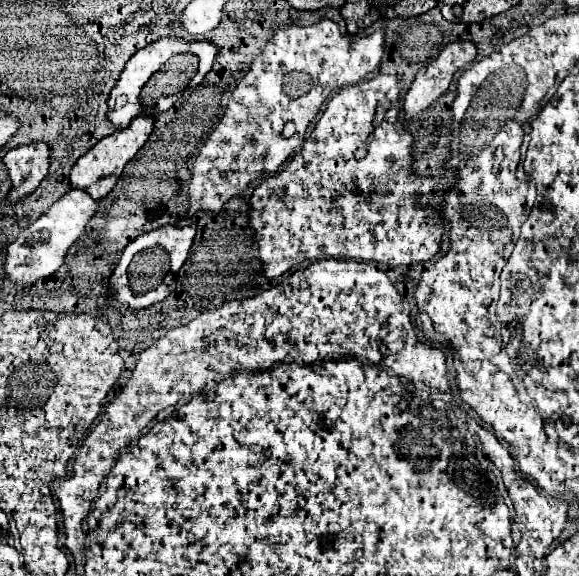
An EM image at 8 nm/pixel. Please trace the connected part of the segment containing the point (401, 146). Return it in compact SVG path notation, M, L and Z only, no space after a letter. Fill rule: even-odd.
M378 75L374 79L344 87L330 99L312 135L304 141L300 153L286 163L286 169L266 177L262 185L256 187L250 199L252 207L248 225L254 229L254 237L260 247L262 273L268 281L290 271L294 265L314 259L364 259L398 267L424 263L440 251L444 229L440 231L438 227L436 231L436 215L432 215L434 209L422 209L420 201L424 195L436 191L442 177L418 177L414 173L412 135L408 135L406 125L400 121L400 93L402 85L394 75Z

